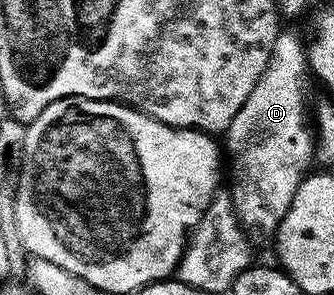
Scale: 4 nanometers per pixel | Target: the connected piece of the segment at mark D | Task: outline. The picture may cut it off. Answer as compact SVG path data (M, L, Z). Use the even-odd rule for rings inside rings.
M287 29L280 30L265 73L261 73L257 85L253 85L253 93L249 93L249 101L241 105L241 113L233 117L225 132L225 159L226 162L227 159L231 162L229 198L239 222L252 232L278 231L279 223L289 213L293 197L308 174L307 166L313 163L317 139L309 122L309 107L307 111L307 79L309 80L309 68L304 40L299 40Z

